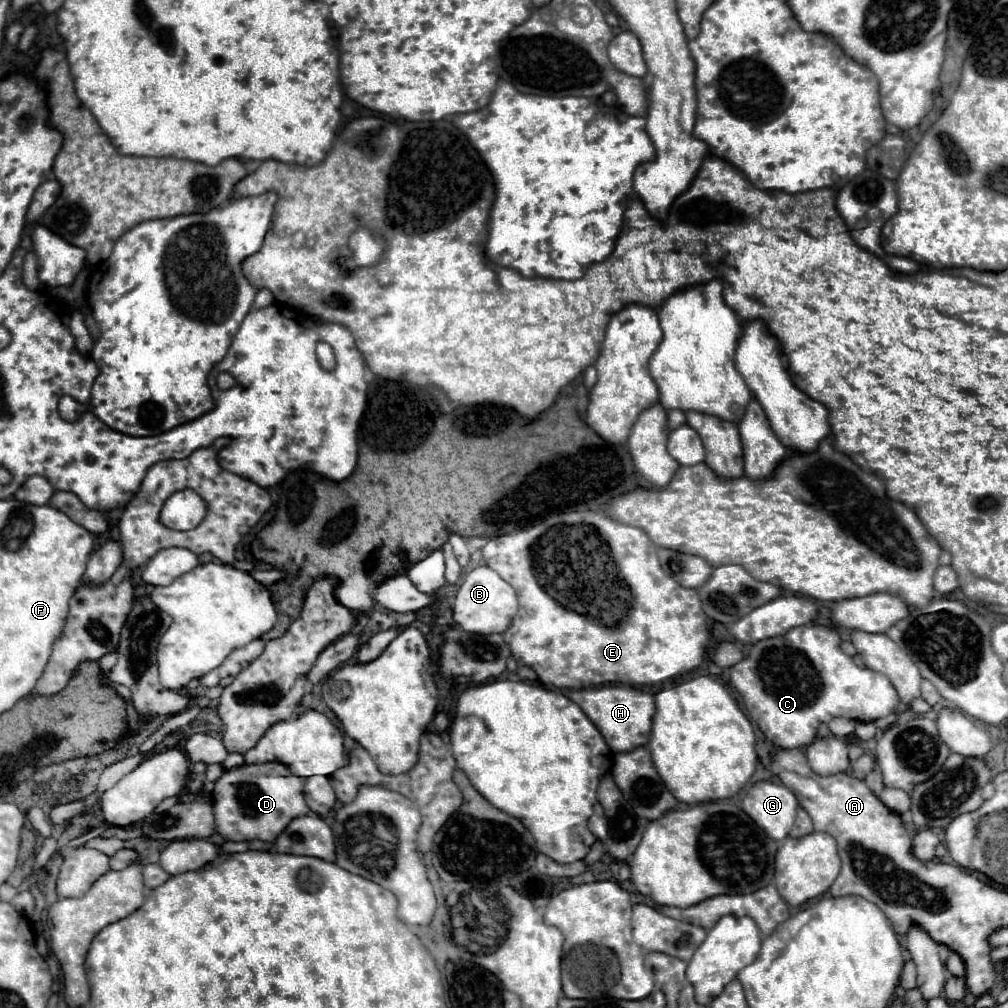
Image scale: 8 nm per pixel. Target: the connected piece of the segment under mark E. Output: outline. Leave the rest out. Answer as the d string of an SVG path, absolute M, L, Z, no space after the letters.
M583 511L583 513L561 513L561 515L549 515L549 519L543 519L541 523L521 529L511 535L501 535L493 537L487 541L483 547L483 559L485 563L497 571L515 591L519 597L519 611L509 629L503 633L505 643L511 647L511 653L515 661L521 665L531 667L543 685L553 685L559 689L581 689L581 687L591 687L591 685L601 685L601 683L623 683L623 685L653 685L653 683L663 683L667 679L673 679L677 675L689 673L697 669L707 651L709 643L709 631L707 631L707 615L701 609L701 599L695 589L681 587L673 577L665 575L659 559L655 555L653 541L641 531L639 527L625 525L621 521L611 519L607 513L601 511Z

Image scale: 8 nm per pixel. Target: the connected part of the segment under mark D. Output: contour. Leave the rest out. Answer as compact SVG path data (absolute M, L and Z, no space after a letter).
M281 763L241 765L237 769L225 771L215 783L211 803L217 825L215 831L227 841L261 839L273 843L291 819L309 813L309 807L303 799L303 779L295 777Z

